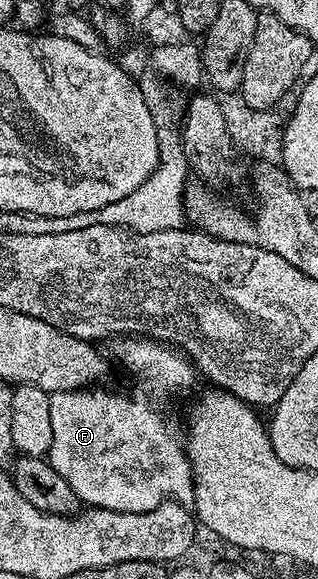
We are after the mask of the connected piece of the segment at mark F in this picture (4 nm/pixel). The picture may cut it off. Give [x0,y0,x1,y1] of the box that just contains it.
[48,388,194,514]

